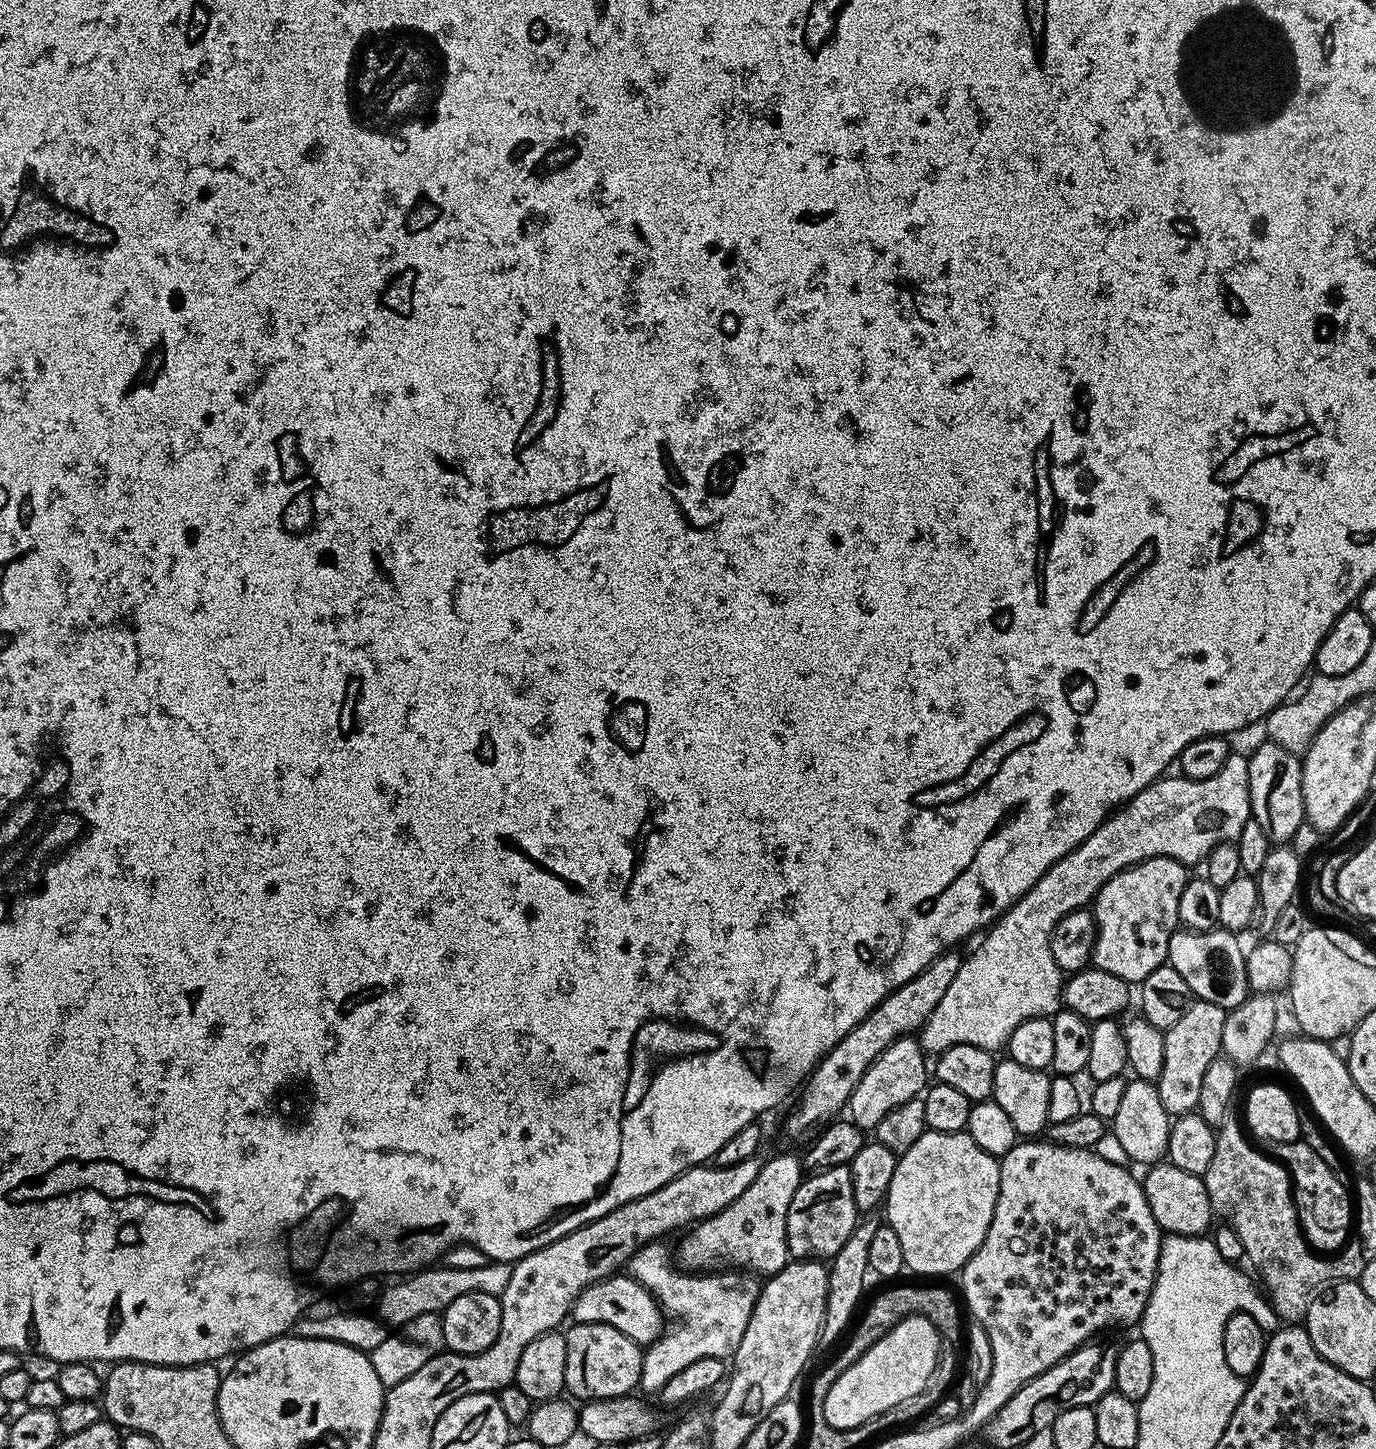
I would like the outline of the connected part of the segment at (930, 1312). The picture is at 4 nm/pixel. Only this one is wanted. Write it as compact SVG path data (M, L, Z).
M940 1282L900 1283L884 1286L884 1289L868 1305L866 1305L867 1303L863 1305L862 1311L855 1317L850 1331L839 1341L838 1347L828 1357L833 1356L825 1362L824 1368L817 1370L816 1377L812 1380L812 1389L808 1392L806 1416L816 1416L816 1408L824 1408L826 1394L830 1394L830 1386L834 1386L834 1382L838 1382L840 1375L850 1366L854 1366L854 1362L858 1362L858 1358L862 1358L862 1354L866 1354L866 1350L870 1350L870 1346L874 1346L874 1342L878 1342L880 1337L885 1336L895 1324L910 1318L914 1313L917 1316L925 1316L945 1341L956 1340L959 1336L961 1339L960 1308L962 1312L962 1304L955 1291L952 1293L950 1289L943 1288L940 1285L943 1283Z

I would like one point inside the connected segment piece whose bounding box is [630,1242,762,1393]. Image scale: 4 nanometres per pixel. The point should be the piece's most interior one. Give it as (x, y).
(706, 1314)

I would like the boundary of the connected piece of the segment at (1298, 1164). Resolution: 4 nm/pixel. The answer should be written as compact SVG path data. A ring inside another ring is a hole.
M1303 1139L1281 1144L1275 1149L1275 1159L1288 1169L1292 1182L1292 1201L1296 1204L1296 1216L1300 1219L1300 1231L1304 1239L1316 1250L1339 1249L1349 1239L1354 1228L1354 1200L1349 1189L1344 1188L1336 1172Z

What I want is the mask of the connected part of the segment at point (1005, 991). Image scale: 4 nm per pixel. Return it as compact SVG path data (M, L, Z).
M1233 754L1229 756L1226 766L1222 766L1222 770L1214 774L1214 778L1205 780L1189 780L1180 774L1157 779L1155 784L1142 789L1134 799L1115 809L1098 826L1098 830L1094 830L1090 838L1086 838L1086 842L1054 862L1054 866L1050 866L1050 870L1046 870L1046 874L1042 874L1042 878L1034 882L1030 891L983 933L984 941L969 956L965 955L961 959L958 974L954 974L950 986L946 986L942 1002L934 1006L934 1014L930 1014L919 1033L920 1047L925 1053L941 1054L955 1044L969 1044L989 1050L1003 1049L1010 1034L1021 1022L1031 1016L1055 1013L1062 996L1062 973L1050 954L1050 937L1056 923L1066 914L1081 911L1085 906L1091 905L1102 886L1110 882L1114 874L1131 864L1155 856L1165 856L1174 858L1185 866L1193 866L1192 864L1199 860L1201 863L1207 858L1214 846L1239 841L1244 827L1252 820L1248 793L1248 759L1247 755Z

